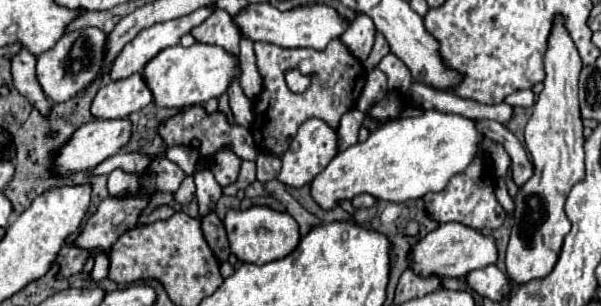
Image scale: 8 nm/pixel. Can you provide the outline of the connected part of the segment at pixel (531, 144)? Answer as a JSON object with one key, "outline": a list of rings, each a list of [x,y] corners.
{"outline":[[[560,18],[554,24],[554,34],[550,34],[544,70],[544,90],[534,104],[534,112],[524,132],[526,148],[532,154],[534,174],[514,196],[514,226],[506,248],[506,274],[514,284],[546,278],[556,266],[564,236],[570,232],[570,222],[564,212],[566,194],[570,192],[570,186],[582,178],[584,170],[584,136],[578,108],[578,74],[582,70],[582,60],[578,58],[578,50],[574,50],[574,42],[570,42]]]}

